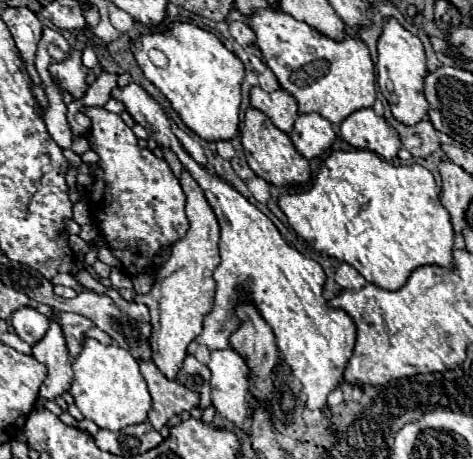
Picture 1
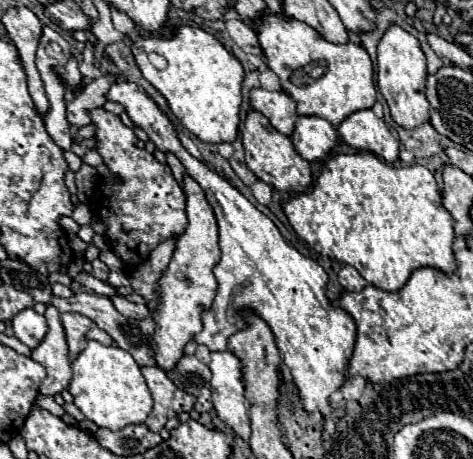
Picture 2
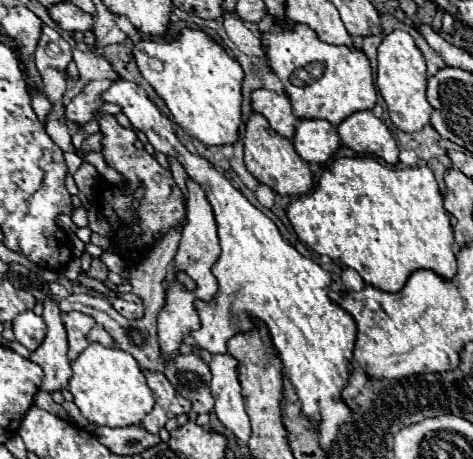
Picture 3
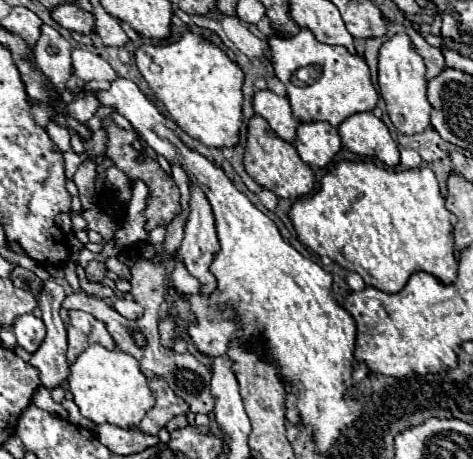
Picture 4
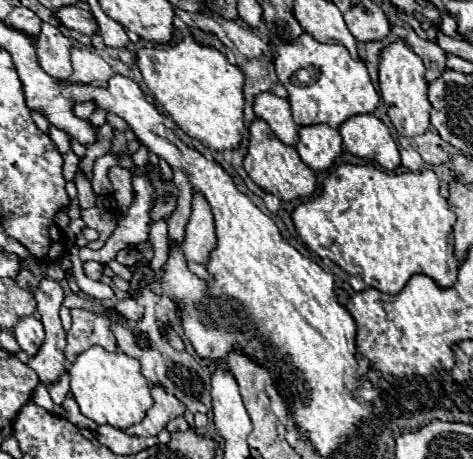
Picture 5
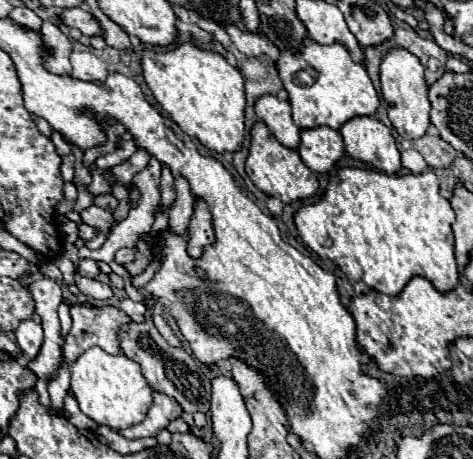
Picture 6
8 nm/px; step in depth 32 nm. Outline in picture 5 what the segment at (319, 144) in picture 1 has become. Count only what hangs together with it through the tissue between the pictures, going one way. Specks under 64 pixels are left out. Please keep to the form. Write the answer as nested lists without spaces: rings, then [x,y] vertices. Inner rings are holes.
[[[328,124],[302,126],[296,150],[306,166],[310,166],[316,172],[322,172],[328,170],[340,156],[342,138],[340,132],[330,128]]]

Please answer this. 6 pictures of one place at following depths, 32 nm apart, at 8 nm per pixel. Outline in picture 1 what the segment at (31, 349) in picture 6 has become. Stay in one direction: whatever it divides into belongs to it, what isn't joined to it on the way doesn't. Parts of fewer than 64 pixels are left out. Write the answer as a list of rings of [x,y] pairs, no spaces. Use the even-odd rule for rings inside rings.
[[[18,310],[12,316],[14,332],[30,346],[34,346],[48,330],[48,318],[42,316],[38,310]]]

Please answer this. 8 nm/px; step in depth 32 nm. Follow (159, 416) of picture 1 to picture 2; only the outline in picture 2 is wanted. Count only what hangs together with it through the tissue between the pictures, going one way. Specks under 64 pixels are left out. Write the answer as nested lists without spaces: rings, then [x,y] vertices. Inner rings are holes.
[[[142,368],[142,374],[154,398],[154,408],[144,422],[152,432],[160,432],[168,418],[194,408],[194,396],[176,388],[160,368]]]

